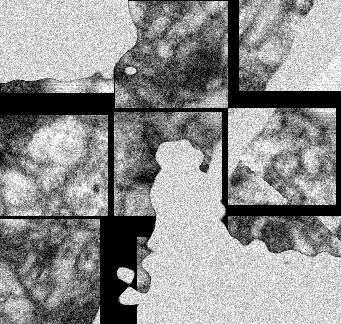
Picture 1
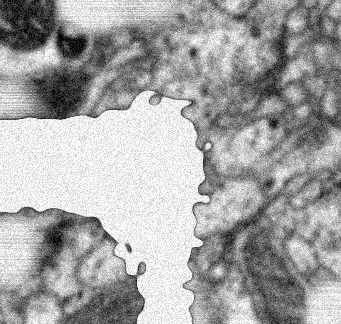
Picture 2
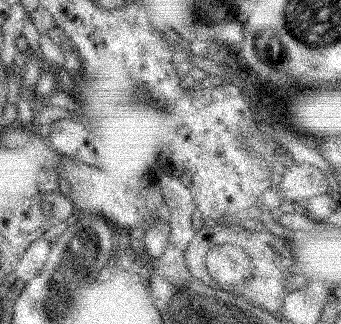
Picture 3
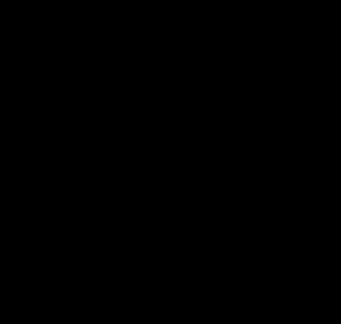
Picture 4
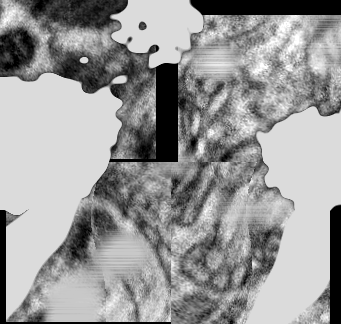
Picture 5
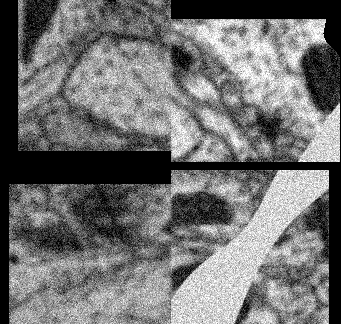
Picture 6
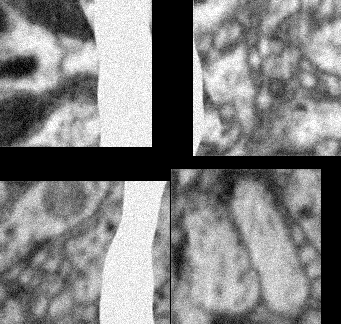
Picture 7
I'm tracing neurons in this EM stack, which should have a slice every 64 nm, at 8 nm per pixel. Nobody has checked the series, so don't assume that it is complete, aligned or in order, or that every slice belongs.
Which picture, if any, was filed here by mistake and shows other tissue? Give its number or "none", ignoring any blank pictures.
6

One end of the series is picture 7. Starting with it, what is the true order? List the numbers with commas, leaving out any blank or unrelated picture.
7, 5, 1, 3, 2

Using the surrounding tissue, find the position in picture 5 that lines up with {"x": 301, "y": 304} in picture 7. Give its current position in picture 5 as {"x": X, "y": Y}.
{"x": 168, "y": 315}

